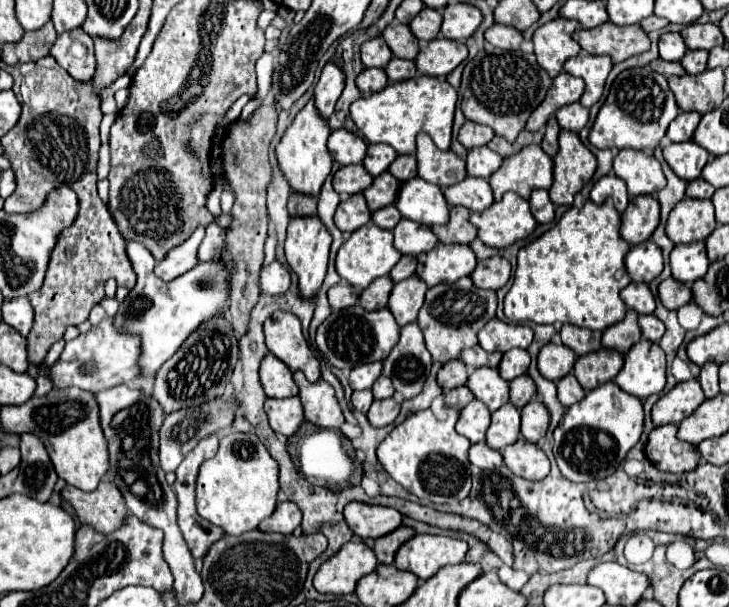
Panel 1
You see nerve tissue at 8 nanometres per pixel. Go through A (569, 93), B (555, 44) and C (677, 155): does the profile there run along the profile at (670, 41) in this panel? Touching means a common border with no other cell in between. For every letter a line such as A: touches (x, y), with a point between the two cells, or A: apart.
A: apart
B: apart
C: apart

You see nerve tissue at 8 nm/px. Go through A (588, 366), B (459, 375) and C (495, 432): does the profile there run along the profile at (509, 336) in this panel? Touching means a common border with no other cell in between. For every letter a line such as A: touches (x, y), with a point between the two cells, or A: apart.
A: apart
B: apart
C: apart

